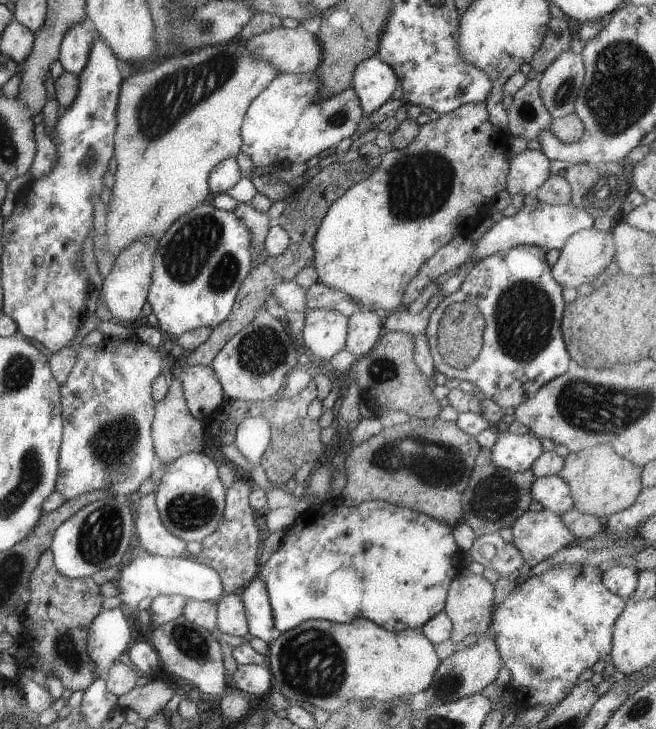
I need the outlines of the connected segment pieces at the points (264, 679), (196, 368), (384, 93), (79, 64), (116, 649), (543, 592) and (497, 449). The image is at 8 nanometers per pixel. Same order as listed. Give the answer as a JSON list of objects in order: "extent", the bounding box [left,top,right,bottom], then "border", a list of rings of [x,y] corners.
[{"extent":[231,665,273,696],"border":[[[237,665],[231,678],[235,688],[248,696],[262,696],[273,687],[270,670],[261,665]]]},{"extent":[179,365,222,422],"border":[[[189,365],[179,380],[187,409],[196,420],[202,422],[222,406],[221,386],[209,366]]]},{"extent":[350,55,397,116],"border":[[[372,55],[355,66],[350,86],[363,115],[367,116],[389,99],[397,80],[391,68]]]},{"extent":[58,22,97,76],"border":[[[89,22],[71,26],[63,36],[58,51],[58,62],[62,70],[68,74],[78,76],[87,63],[89,48],[97,37],[97,32]]]},{"extent":[87,608,131,675],"border":[[[121,608],[102,609],[91,622],[87,632],[87,653],[96,672],[104,675],[116,659],[129,648],[131,628]]]},{"extent":[492,562,624,709],"border":[[[585,562],[551,566],[515,586],[492,612],[501,666],[510,677],[507,686],[523,692],[537,706],[553,709],[586,668],[609,656],[613,622],[624,602],[603,587],[601,570]]]},{"extent":[490,427,541,472],"border":[[[502,427],[496,428],[496,442],[490,449],[490,460],[496,468],[524,472],[531,469],[541,454],[541,442],[534,435],[515,435]]]}]

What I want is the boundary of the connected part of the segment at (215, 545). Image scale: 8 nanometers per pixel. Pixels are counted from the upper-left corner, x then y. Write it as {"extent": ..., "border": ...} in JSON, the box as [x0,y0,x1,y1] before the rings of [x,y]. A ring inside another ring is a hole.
{"extent":[196,477,260,594],"border":[[[235,477],[233,484],[231,484],[226,491],[223,517],[221,518],[217,529],[200,543],[202,545],[201,551],[196,554],[197,562],[217,572],[224,594],[241,592],[241,590],[248,586],[248,583],[251,582],[251,580],[254,580],[254,578],[258,576],[260,568],[256,561],[257,549],[260,548],[259,532],[257,532],[257,526],[255,524],[256,513],[252,511],[248,504],[248,497],[252,489],[249,488],[249,484],[247,484],[245,480],[240,479],[241,478],[239,477]]]}

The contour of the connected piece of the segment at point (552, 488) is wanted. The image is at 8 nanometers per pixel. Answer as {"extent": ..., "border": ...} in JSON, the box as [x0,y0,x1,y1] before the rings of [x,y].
{"extent":[532,475,574,515],"border":[[[558,475],[537,478],[532,483],[532,498],[543,506],[543,509],[557,515],[563,515],[570,509],[574,509],[569,486]]]}

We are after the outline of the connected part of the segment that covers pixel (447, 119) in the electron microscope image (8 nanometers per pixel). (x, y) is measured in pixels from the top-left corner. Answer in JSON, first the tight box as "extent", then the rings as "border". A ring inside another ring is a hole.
{"extent":[311,103,509,313],"border":[[[468,103],[458,107],[452,112],[440,115],[437,120],[427,122],[418,126],[417,133],[403,149],[392,149],[382,152],[381,162],[364,180],[357,182],[348,190],[345,190],[327,210],[320,224],[317,226],[313,240],[313,257],[311,267],[317,275],[317,283],[329,289],[337,290],[346,295],[353,303],[360,305],[363,309],[377,310],[391,313],[402,307],[402,297],[407,284],[417,275],[421,266],[435,254],[439,248],[453,240],[455,236],[464,237],[471,228],[475,228],[479,222],[486,218],[491,202],[494,202],[498,192],[505,189],[508,163],[505,159],[509,135],[503,134],[501,130],[489,122],[486,106],[483,103]]]}

